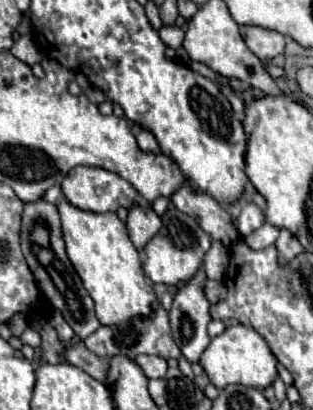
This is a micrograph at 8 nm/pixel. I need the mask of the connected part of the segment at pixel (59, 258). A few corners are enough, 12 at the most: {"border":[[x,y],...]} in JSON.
{"border":[[57,206],[23,208],[19,242],[45,298],[83,340],[101,324],[65,254]]}

